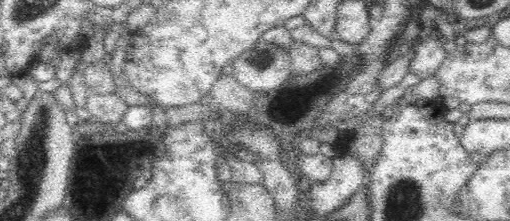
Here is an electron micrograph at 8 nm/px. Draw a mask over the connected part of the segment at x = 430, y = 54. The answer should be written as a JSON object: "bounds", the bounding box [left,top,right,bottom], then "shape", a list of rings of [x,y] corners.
{"bounds":[409,35,447,78],"shape":[[[433,35],[417,45],[417,52],[411,58],[409,73],[417,74],[422,78],[433,75],[435,70],[447,58],[447,51],[443,48],[444,38]]]}

